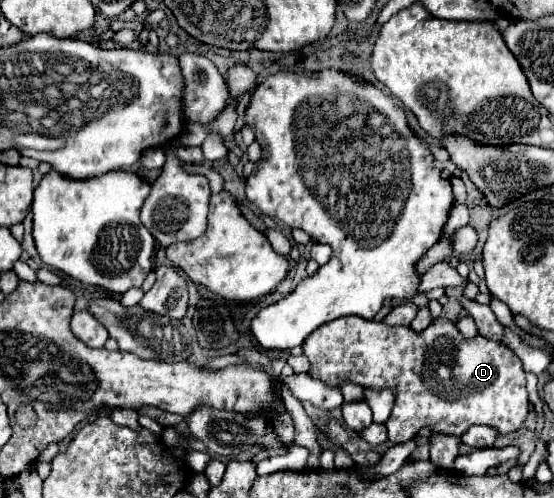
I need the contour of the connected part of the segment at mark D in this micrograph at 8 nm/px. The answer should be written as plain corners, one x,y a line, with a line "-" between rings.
342,316
338,320
332,320
330,324
324,324
322,328
314,330
306,342
302,344
304,348
304,354
308,356
310,364
312,364
312,370
310,370
310,376
312,378
318,378
318,380
324,380
326,384
332,384
332,386
340,386
342,380
348,380
348,382
356,382
364,388
394,388
396,390
396,402
394,402
394,408
392,408
392,414
390,418
386,420
386,428
388,428
388,438
396,444
402,444
402,442
408,442
412,440
420,428
428,426
430,430
436,430
436,432
444,432
444,434
452,434
452,436
460,436
462,432
466,432
470,426
474,424
484,424
484,426
492,426
498,430
498,434
510,434
514,430
518,430
522,426
522,422
526,420
526,414
528,414
528,408
530,408
530,402
528,402
528,390
526,390
526,374
522,370
522,362
520,358
510,350
506,348
504,344
500,342
494,342
494,340
488,340
484,336
474,336
472,340
466,340
458,328
454,326
454,322
450,320
442,320
438,318
436,322
432,322
424,332
416,334
414,330
406,328
406,326
386,326
382,322
374,322
374,320
362,320
360,316

